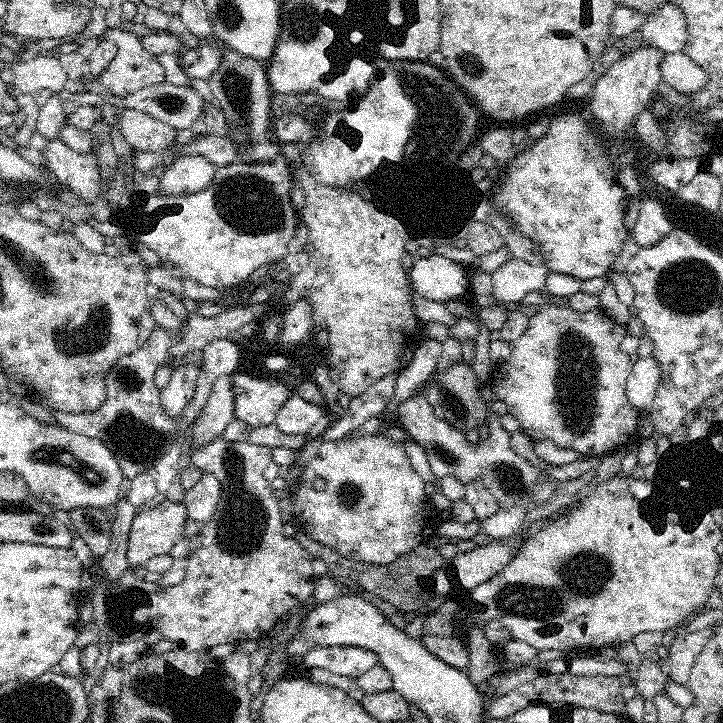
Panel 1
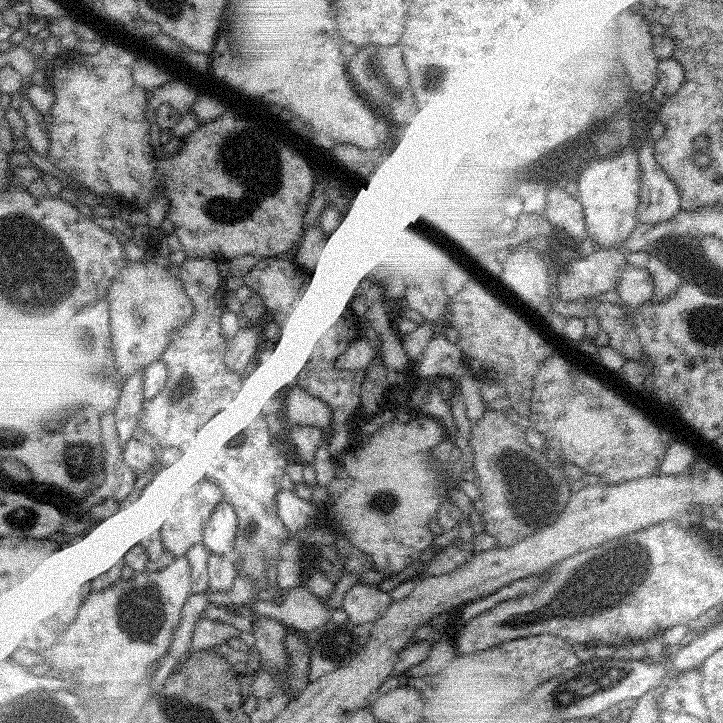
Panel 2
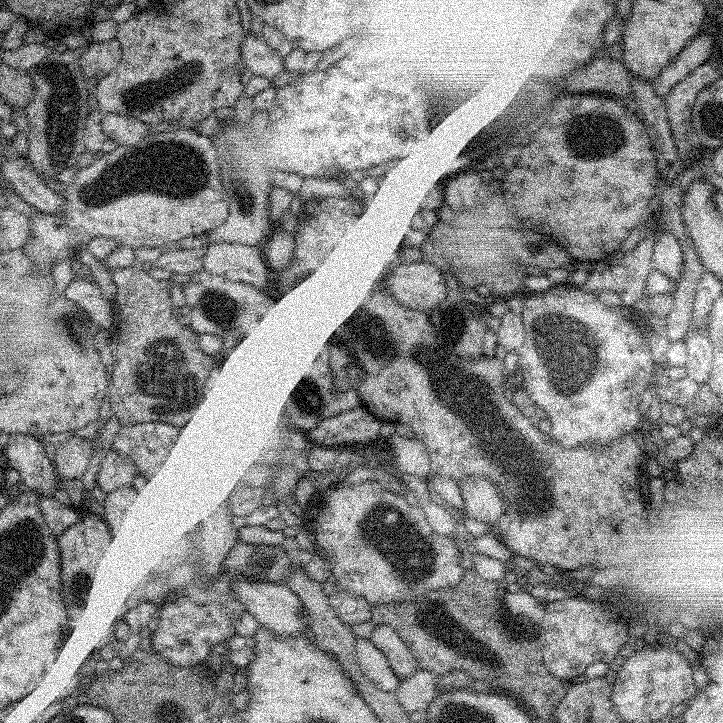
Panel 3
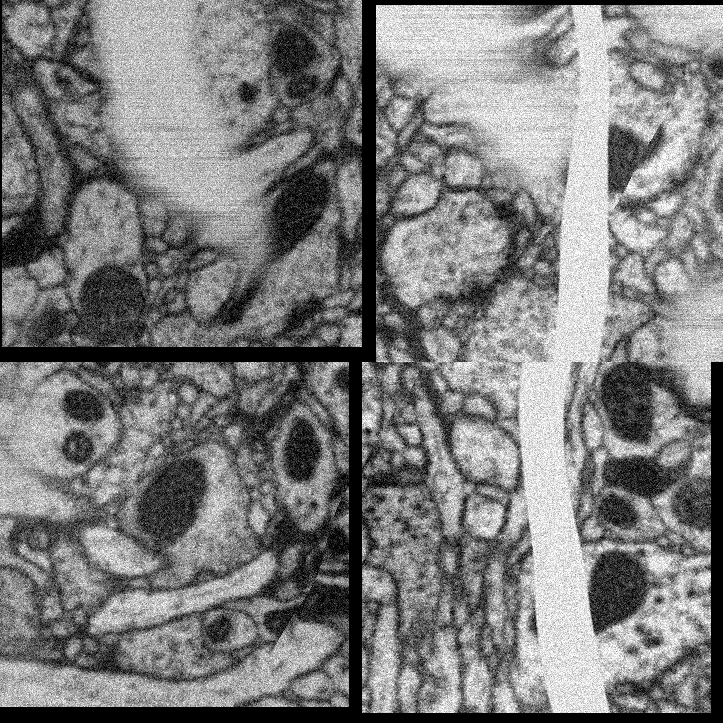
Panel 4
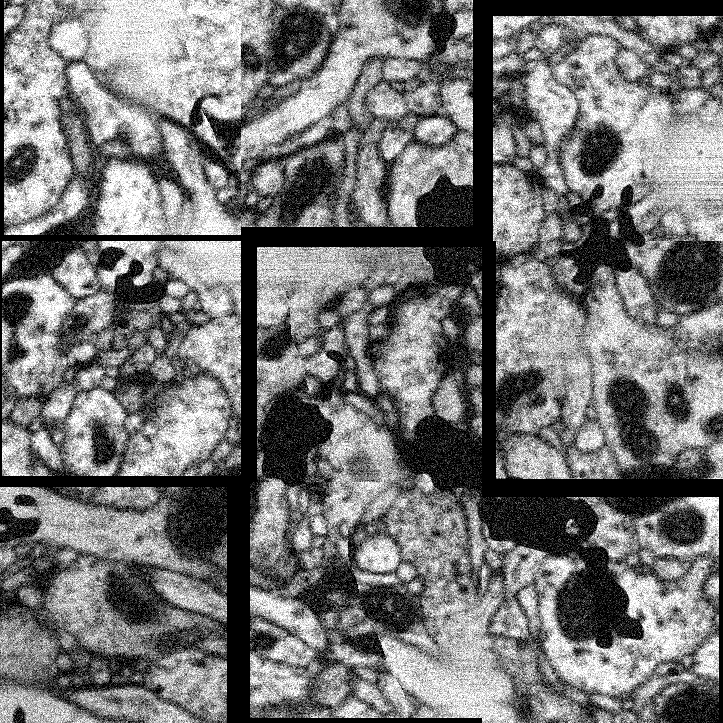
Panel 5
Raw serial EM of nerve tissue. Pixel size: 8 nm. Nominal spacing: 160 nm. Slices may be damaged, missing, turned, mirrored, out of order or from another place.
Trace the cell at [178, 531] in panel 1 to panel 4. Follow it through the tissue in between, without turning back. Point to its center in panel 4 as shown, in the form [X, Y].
[487, 455]

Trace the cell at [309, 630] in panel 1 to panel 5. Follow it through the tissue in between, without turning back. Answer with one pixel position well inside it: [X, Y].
[380, 555]

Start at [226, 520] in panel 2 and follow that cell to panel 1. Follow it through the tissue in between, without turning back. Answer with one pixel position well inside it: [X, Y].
[200, 501]

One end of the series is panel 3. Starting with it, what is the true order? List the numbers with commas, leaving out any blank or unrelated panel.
3, 1, 2, 5, 4

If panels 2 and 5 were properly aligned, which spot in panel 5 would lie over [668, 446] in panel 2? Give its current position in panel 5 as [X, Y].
[103, 457]

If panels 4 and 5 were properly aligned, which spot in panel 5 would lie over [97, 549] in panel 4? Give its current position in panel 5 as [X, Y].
[116, 578]

